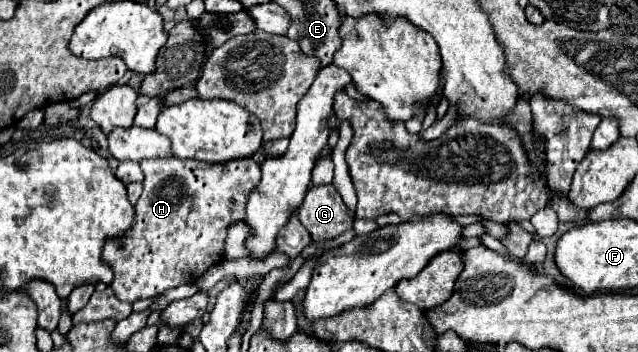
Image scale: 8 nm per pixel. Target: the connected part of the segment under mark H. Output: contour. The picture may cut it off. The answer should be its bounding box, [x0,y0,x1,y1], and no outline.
[103,158,261,304]

